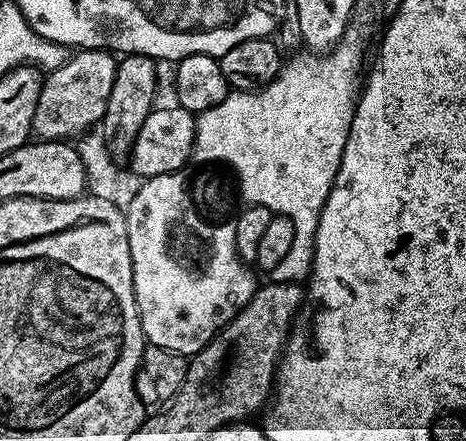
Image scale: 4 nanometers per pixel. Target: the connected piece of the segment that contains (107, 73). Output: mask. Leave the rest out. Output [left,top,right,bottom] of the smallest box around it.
[33,48,117,141]

